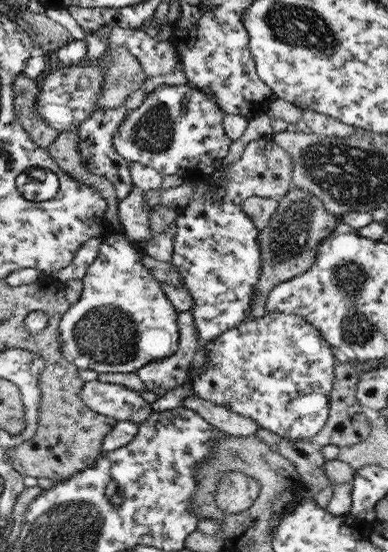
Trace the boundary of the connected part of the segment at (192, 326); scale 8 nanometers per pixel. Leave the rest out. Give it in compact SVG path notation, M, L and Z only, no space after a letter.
M192 311L179 312L178 324L180 327L178 350L170 357L146 364L136 372L143 384L146 384L146 390L155 392L158 398L186 383L197 357L199 333Z

